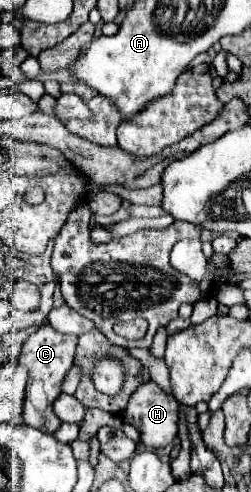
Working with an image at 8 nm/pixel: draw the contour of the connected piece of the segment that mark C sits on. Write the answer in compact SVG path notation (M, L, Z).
M42 325L38 331L34 331L26 339L26 343L22 347L22 355L20 355L20 363L26 365L26 371L30 373L30 381L26 385L26 403L24 403L24 423L26 425L42 429L44 433L58 431L60 419L52 411L52 403L62 393L60 383L62 383L64 375L68 373L68 369L72 367L74 353L76 353L76 341L78 341L76 337L62 335L62 333L54 331L50 325Z

